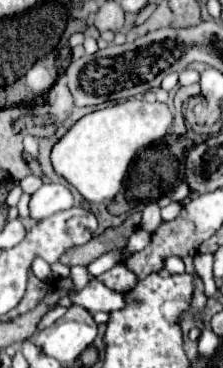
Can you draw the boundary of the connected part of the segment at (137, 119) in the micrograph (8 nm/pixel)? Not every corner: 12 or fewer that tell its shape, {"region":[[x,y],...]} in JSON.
{"region":[[127,99],[81,117],[51,163],[89,203],[111,201],[161,141],[165,103]]}

